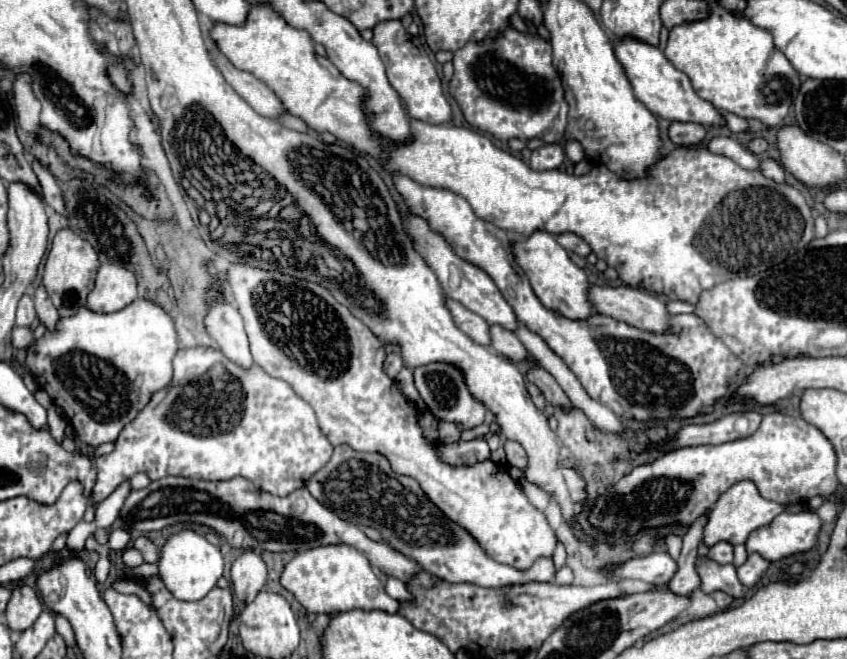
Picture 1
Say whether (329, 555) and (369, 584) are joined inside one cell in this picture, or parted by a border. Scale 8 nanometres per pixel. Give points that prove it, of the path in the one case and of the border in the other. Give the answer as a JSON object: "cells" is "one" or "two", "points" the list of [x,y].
{"cells":"one","points":[[362,570]]}

